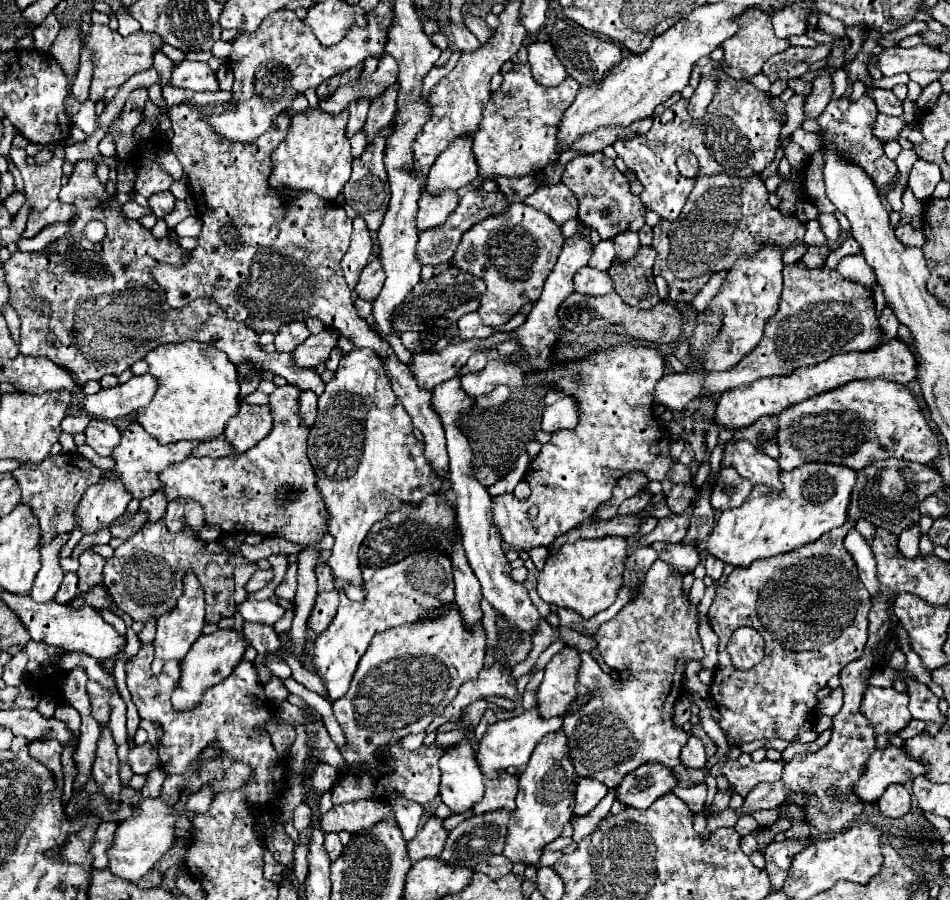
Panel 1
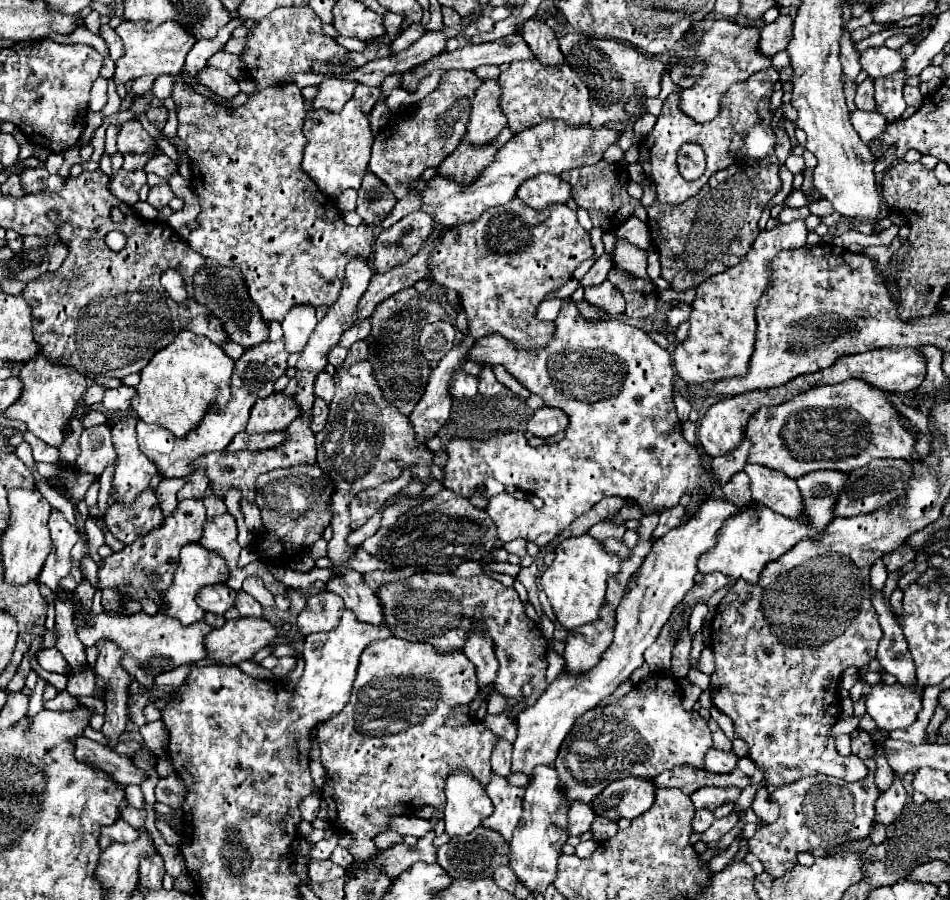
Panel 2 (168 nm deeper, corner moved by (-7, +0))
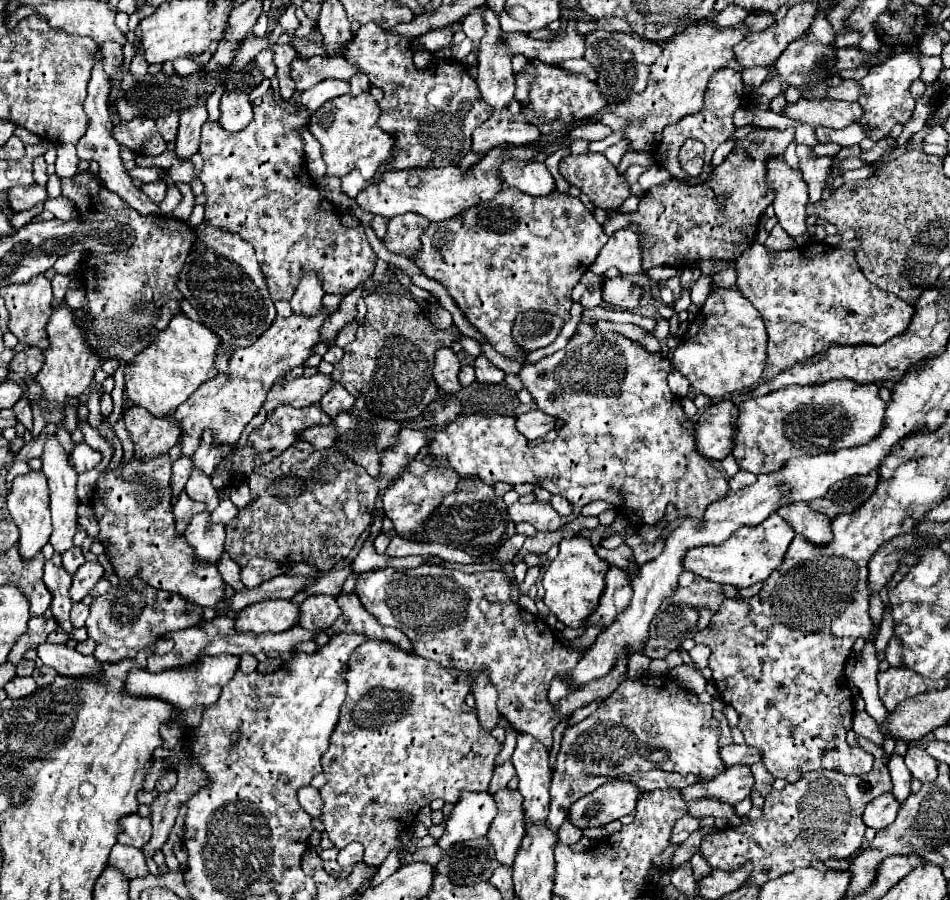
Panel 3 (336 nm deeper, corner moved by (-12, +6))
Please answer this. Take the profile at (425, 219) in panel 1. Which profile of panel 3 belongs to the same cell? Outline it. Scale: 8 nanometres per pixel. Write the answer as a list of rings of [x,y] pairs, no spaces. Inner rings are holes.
[[[495,110],[493,116],[473,132],[473,152],[487,152],[491,150],[491,146],[503,146],[503,142],[511,142],[511,146],[521,146],[535,140],[539,134],[539,128],[525,118],[513,116],[509,110]]]

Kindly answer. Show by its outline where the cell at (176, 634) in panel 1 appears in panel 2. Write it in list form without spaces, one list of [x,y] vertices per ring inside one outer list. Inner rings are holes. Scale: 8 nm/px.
[[[186,544],[180,552],[180,564],[178,570],[174,574],[174,584],[170,586],[170,590],[166,592],[164,600],[162,600],[162,610],[166,616],[178,618],[182,624],[192,624],[204,618],[204,610],[196,604],[196,596],[200,592],[200,588],[218,584],[220,580],[228,578],[228,568],[226,562],[212,550],[204,548],[202,544]]]

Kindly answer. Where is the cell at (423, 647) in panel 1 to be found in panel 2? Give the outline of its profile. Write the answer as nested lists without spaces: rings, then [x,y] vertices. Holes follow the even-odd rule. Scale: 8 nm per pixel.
[[[390,636],[386,640],[378,640],[378,642],[372,642],[372,644],[366,646],[366,650],[360,656],[358,676],[354,680],[350,702],[344,706],[344,710],[340,714],[336,714],[332,720],[326,720],[324,724],[318,726],[318,740],[320,740],[320,748],[322,748],[320,760],[322,760],[324,768],[328,770],[326,782],[322,786],[322,798],[328,802],[328,818],[330,818],[330,822],[334,826],[340,826],[342,830],[354,834],[356,842],[352,842],[352,846],[348,850],[352,852],[352,856],[356,860],[368,860],[368,858],[374,856],[376,846],[370,840],[376,834],[386,830],[386,824],[388,824],[390,816],[404,814],[404,812],[398,812],[398,804],[400,804],[400,808],[408,808],[408,810],[416,810],[416,808],[428,806],[428,804],[434,806],[434,808],[442,806],[444,804],[444,780],[450,774],[450,770],[454,770],[454,768],[468,768],[470,774],[476,776],[482,784],[488,782],[488,778],[490,778],[490,754],[492,754],[492,746],[494,746],[496,736],[486,726],[480,726],[478,720],[474,720],[470,716],[456,716],[456,718],[452,718],[450,712],[448,712],[456,704],[468,704],[476,696],[476,692],[478,692],[478,680],[474,676],[474,664],[470,664],[470,660],[464,656],[462,650],[458,650],[458,652],[434,652],[434,648],[430,648],[430,644],[402,640],[402,638],[396,638],[396,636]]]

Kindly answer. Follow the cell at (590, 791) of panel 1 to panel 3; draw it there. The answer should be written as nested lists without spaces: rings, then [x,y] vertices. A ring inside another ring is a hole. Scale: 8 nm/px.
[[[563,822],[563,826],[559,828],[559,842],[573,846],[575,842],[579,842],[579,838],[583,836],[583,832],[579,828],[575,828],[571,822]]]

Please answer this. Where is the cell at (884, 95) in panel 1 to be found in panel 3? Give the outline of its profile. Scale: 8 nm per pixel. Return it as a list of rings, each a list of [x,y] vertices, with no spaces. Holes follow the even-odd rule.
[[[843,80],[839,86],[833,86],[833,88],[827,90],[827,98],[857,102],[857,98],[859,98],[859,84],[855,84],[855,80]]]

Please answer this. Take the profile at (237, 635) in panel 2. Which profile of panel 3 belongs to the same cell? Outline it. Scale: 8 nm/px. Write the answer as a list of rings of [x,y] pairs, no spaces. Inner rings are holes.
[[[267,600],[247,606],[235,618],[241,632],[285,632],[299,622],[299,606],[289,600]]]

